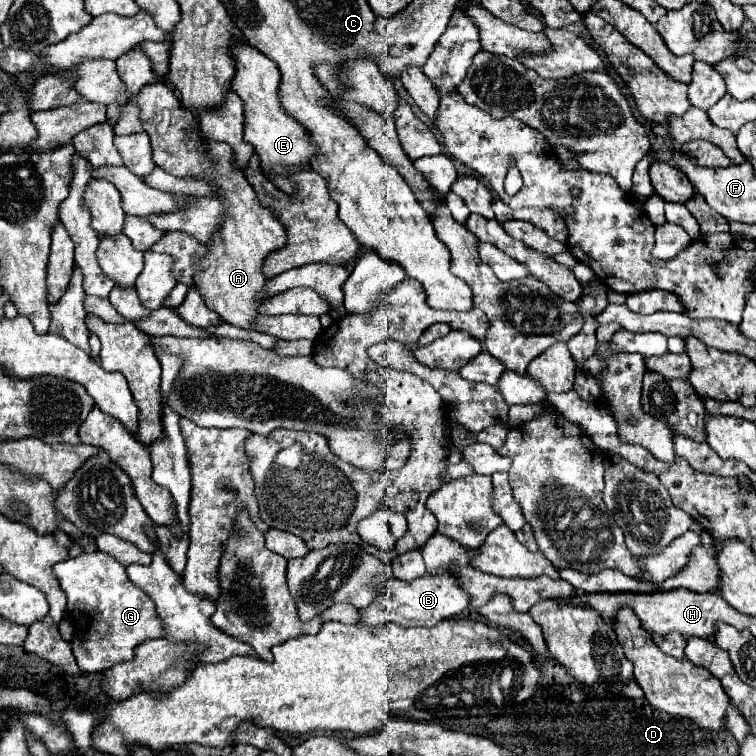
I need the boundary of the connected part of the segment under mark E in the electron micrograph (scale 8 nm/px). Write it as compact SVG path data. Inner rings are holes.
M236 42L236 48L232 48L232 56L236 60L232 90L244 100L244 140L256 148L260 164L266 166L268 172L274 172L276 184L292 184L290 176L296 170L304 170L306 166L310 166L312 156L316 156L316 144L312 144L306 128L302 128L302 124L298 124L282 108L278 92L280 70L276 62L242 42Z

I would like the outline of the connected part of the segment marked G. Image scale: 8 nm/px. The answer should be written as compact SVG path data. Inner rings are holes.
M100 550L92 552L92 554L82 552L76 558L68 558L64 562L58 562L56 566L52 566L52 572L54 572L56 580L60 582L60 588L68 596L68 608L66 610L68 610L70 618L76 622L78 632L72 638L72 650L74 650L76 662L78 662L82 672L102 672L102 670L112 668L118 662L132 660L134 648L138 644L152 640L152 638L164 638L166 636L166 630L158 618L154 602L138 586L134 586L128 580L126 566L120 564L114 556L100 552Z

